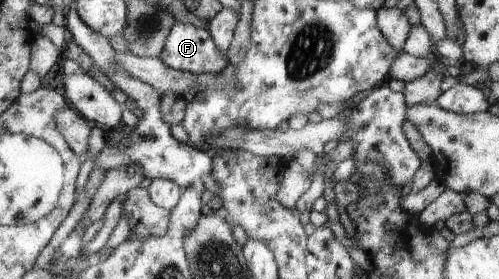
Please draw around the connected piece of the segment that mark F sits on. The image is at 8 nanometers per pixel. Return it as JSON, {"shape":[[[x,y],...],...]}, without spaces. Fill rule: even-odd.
{"shape":[[[177,21],[158,59],[172,69],[195,74],[219,72],[228,63],[227,56],[218,51],[206,28]]]}

